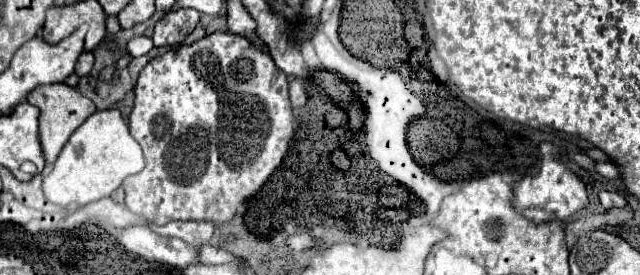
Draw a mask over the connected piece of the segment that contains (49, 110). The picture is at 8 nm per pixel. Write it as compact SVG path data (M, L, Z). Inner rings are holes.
M52 83L52 85L36 87L32 93L28 93L26 101L30 105L36 105L40 109L40 141L42 141L42 149L44 149L48 165L52 165L56 161L56 157L60 155L60 151L66 145L66 141L70 139L70 135L92 113L96 113L96 105L88 97L84 97L82 93L78 93L76 89L68 87L66 83Z

